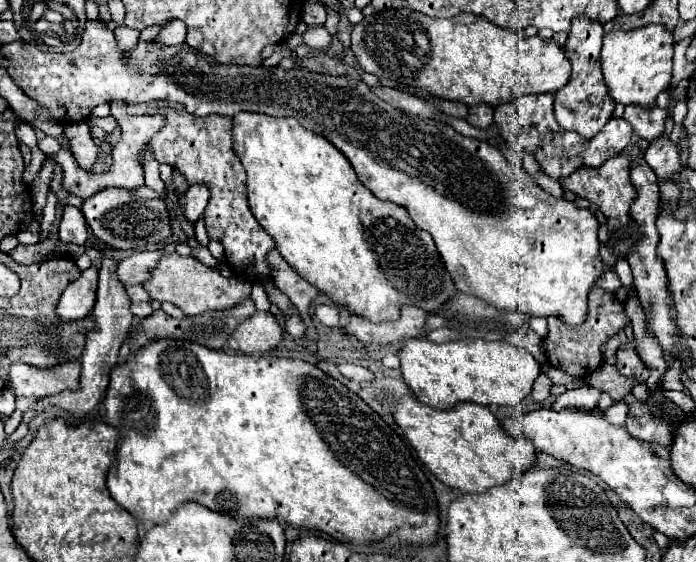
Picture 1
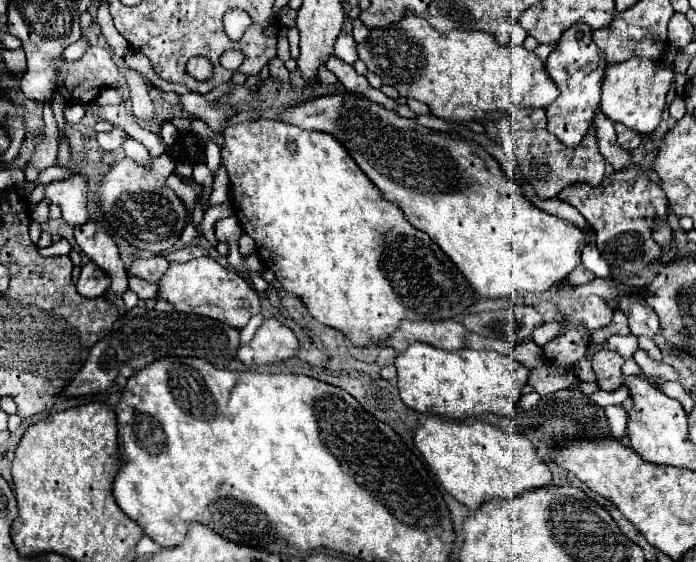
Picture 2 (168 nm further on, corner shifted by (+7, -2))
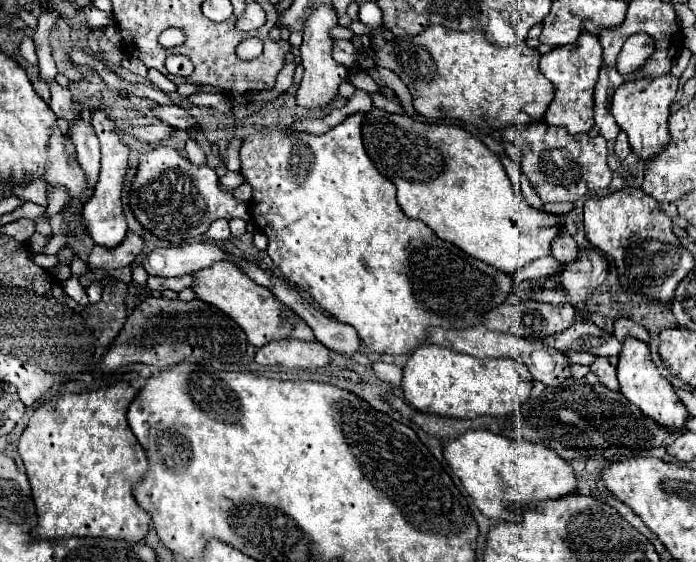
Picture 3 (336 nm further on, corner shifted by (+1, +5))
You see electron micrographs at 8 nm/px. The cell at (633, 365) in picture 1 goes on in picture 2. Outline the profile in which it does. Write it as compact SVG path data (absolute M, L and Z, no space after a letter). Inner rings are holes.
M597 351L593 355L593 373L597 379L599 389L603 391L617 391L621 387L621 365L623 357L615 351Z

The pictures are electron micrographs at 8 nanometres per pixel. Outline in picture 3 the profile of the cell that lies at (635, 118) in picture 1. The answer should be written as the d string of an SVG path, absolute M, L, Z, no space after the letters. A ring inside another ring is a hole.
M619 132L617 140L615 140L615 156L617 156L619 160L625 160L629 154L631 154L631 144L629 144L629 138L627 138L627 134Z

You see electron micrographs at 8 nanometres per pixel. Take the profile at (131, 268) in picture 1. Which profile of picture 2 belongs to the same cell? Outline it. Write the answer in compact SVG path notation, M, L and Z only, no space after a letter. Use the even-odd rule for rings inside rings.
M149 257L149 259L137 259L131 267L129 267L129 275L137 275L149 283L157 283L161 279L161 275L165 275L165 271L169 269L169 261L163 257Z

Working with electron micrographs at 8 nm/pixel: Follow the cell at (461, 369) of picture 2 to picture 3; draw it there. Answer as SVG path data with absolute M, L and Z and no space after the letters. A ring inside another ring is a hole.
M431 342L417 346L409 354L401 382L405 400L413 408L425 414L453 418L511 414L529 398L531 386L531 372L515 358L475 358Z

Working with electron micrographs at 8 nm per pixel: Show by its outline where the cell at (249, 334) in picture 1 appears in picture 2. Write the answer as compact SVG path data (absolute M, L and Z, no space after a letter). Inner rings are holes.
M267 319L257 329L253 341L239 349L237 357L245 365L271 365L279 361L293 359L299 351L299 341L295 333L281 325L277 319Z

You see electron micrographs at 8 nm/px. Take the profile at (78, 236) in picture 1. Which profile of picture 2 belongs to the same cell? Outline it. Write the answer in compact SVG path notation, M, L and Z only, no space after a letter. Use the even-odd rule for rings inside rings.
M75 173L65 181L53 181L45 185L45 203L55 203L63 211L63 219L71 225L83 225L89 219L87 209L87 175Z

